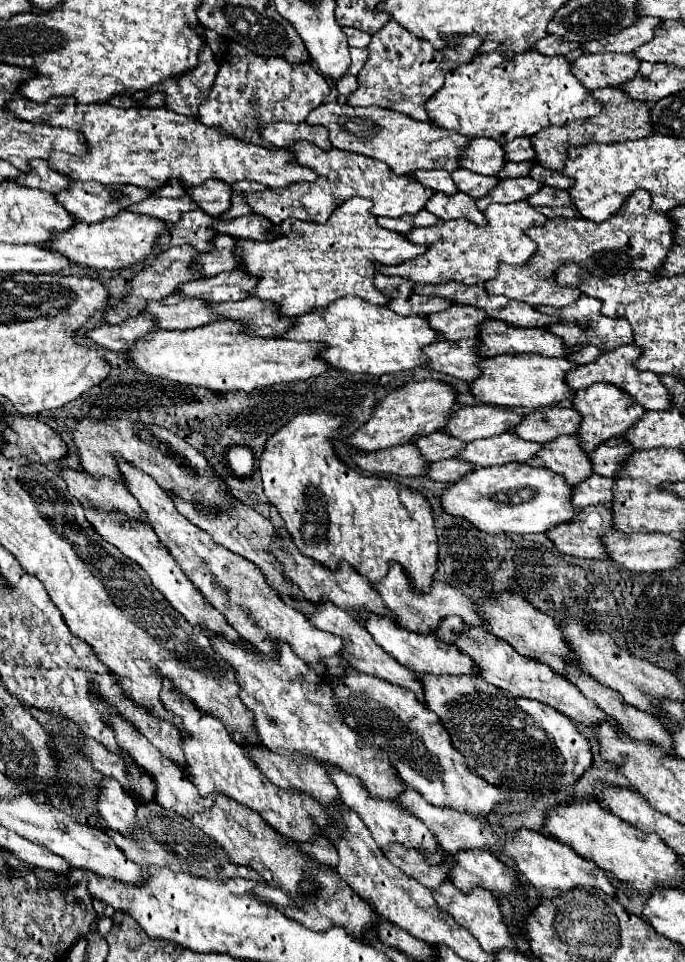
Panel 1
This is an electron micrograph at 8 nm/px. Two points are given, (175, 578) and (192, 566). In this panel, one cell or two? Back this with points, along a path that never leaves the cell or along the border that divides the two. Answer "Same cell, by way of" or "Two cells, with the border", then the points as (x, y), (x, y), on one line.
Two cells, with the border (173, 556), (173, 559), (177, 561), (183, 573), (189, 578), (189, 581), (192, 581), (193, 585), (197, 587)

